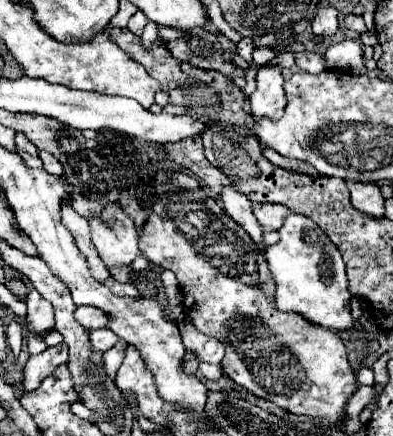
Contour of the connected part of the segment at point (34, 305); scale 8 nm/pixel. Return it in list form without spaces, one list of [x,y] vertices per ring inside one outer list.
[[[29,291],[27,295],[27,327],[33,333],[53,329],[53,305],[43,299],[37,291]]]

